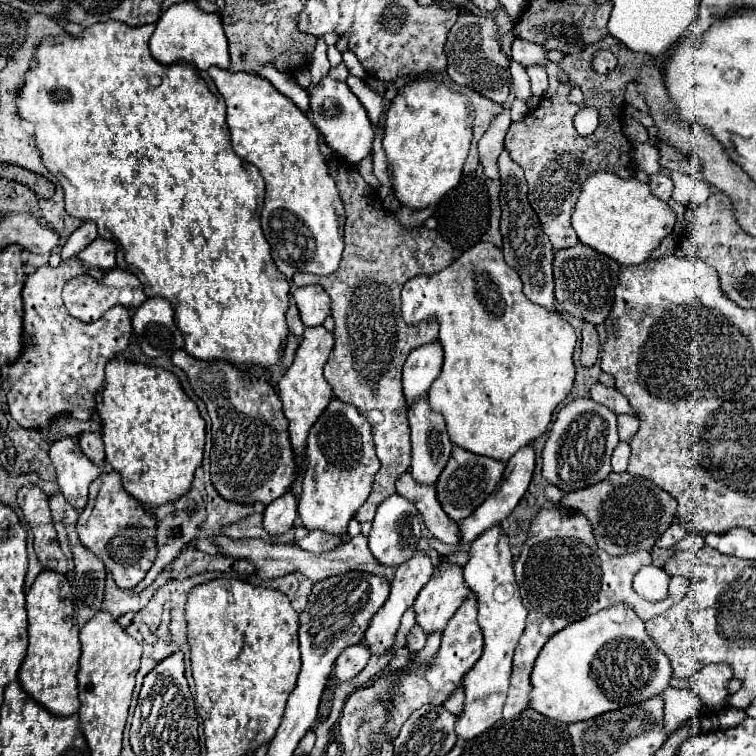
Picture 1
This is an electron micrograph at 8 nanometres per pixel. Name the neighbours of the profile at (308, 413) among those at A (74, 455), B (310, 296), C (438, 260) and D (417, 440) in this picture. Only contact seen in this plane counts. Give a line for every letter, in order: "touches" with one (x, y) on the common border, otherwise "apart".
A: apart
B: touches (314, 326)
C: touches (324, 365)
D: apart

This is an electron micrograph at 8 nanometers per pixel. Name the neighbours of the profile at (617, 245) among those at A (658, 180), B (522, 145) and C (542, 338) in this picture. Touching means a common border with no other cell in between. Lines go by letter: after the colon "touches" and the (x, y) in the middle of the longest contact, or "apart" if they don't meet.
A: touches (656, 196)
B: touches (579, 194)
C: apart

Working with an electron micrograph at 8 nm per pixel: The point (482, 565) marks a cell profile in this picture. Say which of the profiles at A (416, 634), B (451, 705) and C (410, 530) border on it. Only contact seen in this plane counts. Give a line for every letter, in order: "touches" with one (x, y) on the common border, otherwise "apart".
A: apart
B: touches (464, 702)
C: apart

